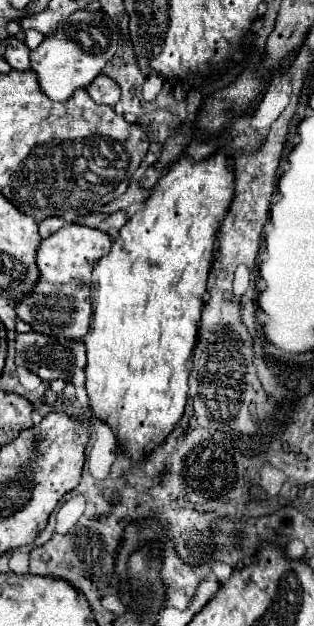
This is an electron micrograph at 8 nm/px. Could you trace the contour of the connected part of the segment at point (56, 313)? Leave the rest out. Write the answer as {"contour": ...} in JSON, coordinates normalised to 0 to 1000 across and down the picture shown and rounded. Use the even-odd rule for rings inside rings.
{"contour":[[[220,356],[188,366],[175,375],[131,385],[118,401],[124,423],[124,452],[99,471],[86,471],[54,487],[61,510],[86,513],[111,529],[207,538],[258,542],[283,529],[290,516],[290,430],[296,423],[341,407],[354,398],[354,379],[296,363],[264,363],[252,356]]]}

